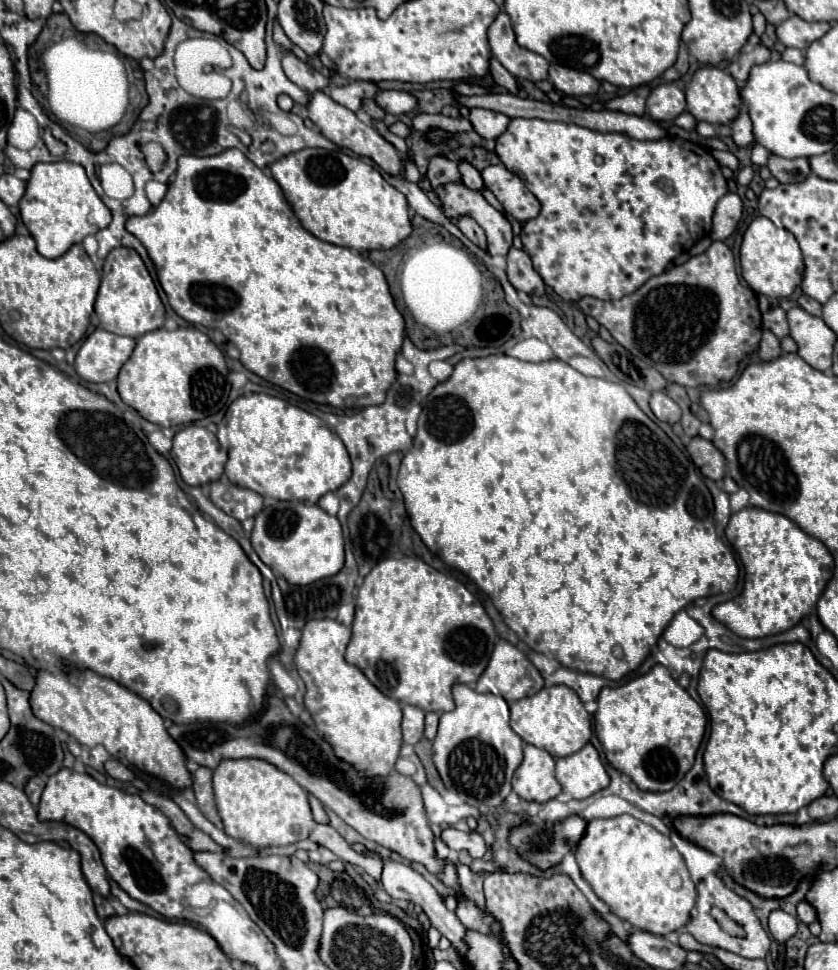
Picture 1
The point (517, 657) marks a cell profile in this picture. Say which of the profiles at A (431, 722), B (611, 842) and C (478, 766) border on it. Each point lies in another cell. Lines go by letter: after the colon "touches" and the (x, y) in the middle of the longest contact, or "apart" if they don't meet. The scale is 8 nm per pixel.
A: apart
B: apart
C: touches (492, 693)

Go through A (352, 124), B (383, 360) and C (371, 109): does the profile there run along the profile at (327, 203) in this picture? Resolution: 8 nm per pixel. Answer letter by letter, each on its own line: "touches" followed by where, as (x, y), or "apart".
A: touches (348, 151)
B: touches (300, 221)
C: apart

